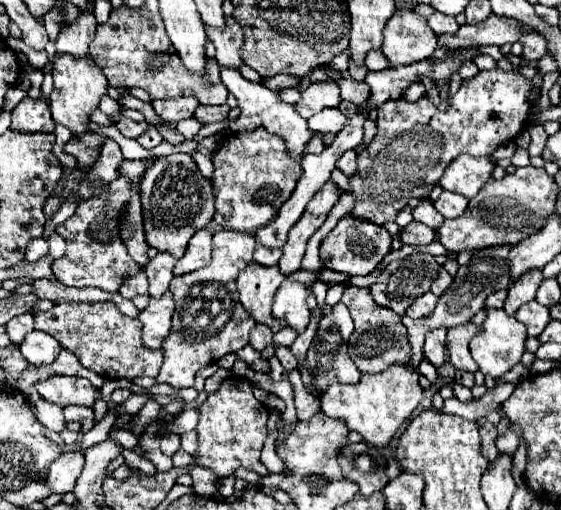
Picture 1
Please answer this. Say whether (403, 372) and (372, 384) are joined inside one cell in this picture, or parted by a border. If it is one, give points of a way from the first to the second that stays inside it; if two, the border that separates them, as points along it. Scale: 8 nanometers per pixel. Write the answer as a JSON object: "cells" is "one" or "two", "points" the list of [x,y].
{"cells":"one","points":[[390,385]]}

